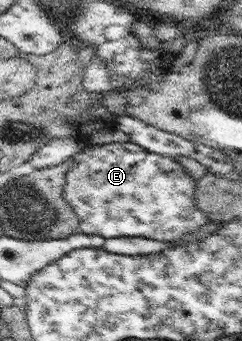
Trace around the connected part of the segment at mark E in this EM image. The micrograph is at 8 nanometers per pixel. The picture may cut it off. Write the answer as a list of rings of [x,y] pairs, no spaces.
[[[128,141],[85,146],[77,155],[71,157],[69,162],[72,164],[66,173],[64,198],[80,219],[80,231],[83,233],[100,235],[105,239],[125,235],[163,242],[177,241],[210,222],[208,215],[196,206],[196,179],[192,179],[172,157],[147,151],[144,147]]]

